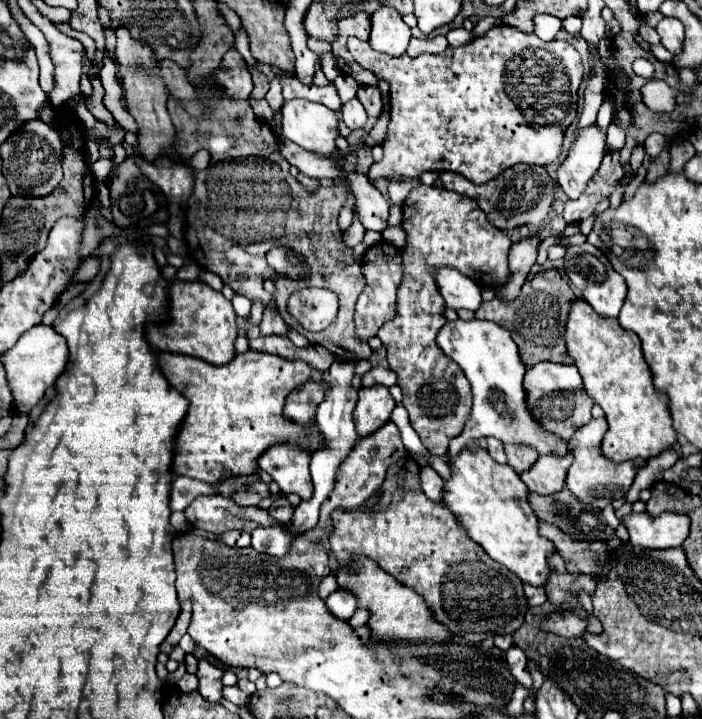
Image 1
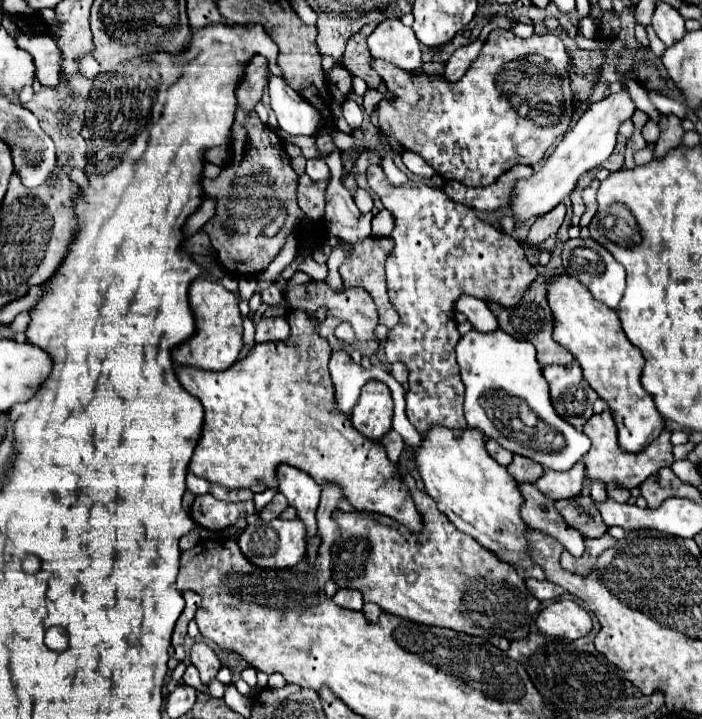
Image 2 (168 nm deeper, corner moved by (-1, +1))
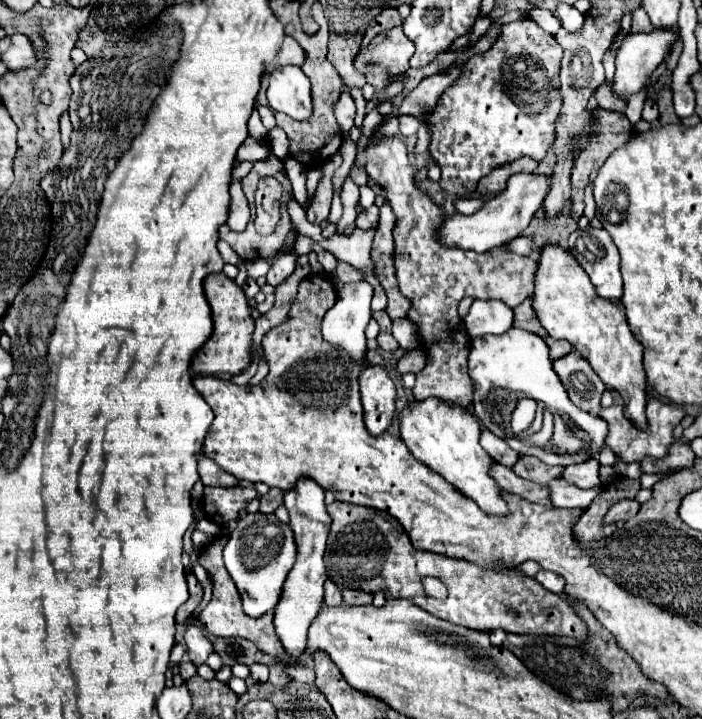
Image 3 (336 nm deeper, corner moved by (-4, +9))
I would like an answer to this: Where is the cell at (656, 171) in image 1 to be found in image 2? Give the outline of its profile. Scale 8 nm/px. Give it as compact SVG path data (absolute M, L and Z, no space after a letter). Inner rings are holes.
M661 116L659 120L659 128L661 128L661 136L655 144L655 160L661 160L667 156L667 152L675 150L677 146L681 146L681 138L683 138L683 126L681 120L675 116Z

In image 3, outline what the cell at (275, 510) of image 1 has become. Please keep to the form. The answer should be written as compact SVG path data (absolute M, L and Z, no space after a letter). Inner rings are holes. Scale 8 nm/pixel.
M270 488L268 494L260 496L260 512L262 512L262 514L272 514L272 512L282 504L282 496L284 496L282 490Z

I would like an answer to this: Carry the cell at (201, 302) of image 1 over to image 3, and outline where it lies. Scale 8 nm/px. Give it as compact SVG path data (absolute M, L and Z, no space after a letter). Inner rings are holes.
M210 274L204 280L206 298L212 308L214 318L214 332L210 340L204 344L204 348L194 356L192 360L192 372L210 372L214 374L242 374L252 364L252 332L254 332L254 320L250 314L250 306L246 300L244 290L226 274Z

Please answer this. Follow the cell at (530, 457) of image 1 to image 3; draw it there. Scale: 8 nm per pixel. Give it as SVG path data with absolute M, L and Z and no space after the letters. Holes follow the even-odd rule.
M520 456L516 466L512 468L520 478L538 482L538 484L548 484L552 478L562 476L564 468L562 466L546 466L540 462L536 456Z

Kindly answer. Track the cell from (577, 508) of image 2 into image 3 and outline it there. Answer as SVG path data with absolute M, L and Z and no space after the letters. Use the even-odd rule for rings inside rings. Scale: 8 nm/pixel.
M620 500L618 504L614 504L610 508L610 512L606 514L606 522L618 522L618 520L630 520L632 516L636 516L636 512L640 510L640 502L636 500Z

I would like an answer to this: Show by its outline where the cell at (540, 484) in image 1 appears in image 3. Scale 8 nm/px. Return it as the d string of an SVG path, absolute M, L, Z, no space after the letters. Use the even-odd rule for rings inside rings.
M586 460L582 464L574 464L574 466L568 466L562 474L564 480L568 480L570 484L576 484L578 488L596 488L600 484L600 474L598 474L598 460Z

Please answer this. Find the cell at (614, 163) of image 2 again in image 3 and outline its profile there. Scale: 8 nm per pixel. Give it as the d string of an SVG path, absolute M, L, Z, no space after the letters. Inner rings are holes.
M594 108L592 116L600 122L600 128L596 132L596 138L584 148L584 152L578 154L574 168L572 168L572 206L570 206L570 216L578 220L584 212L584 188L588 184L588 176L592 170L598 170L606 156L614 152L614 148L626 144L626 140L632 134L632 124L622 112L614 110L604 110L604 108Z

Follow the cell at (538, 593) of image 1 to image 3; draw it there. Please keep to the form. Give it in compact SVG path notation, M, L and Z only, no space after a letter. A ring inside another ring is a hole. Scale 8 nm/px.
M540 570L534 578L536 578L536 582L538 582L544 590L548 590L548 592L554 592L554 594L562 594L562 592L564 592L564 580L562 580L558 574L554 574L554 572Z

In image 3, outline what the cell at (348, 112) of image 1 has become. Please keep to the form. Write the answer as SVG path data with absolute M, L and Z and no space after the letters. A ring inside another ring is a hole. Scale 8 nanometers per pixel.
M344 92L338 102L334 104L334 116L336 116L336 122L340 126L340 132L346 134L350 132L350 128L354 126L354 116L356 116L356 106L354 106L354 100L348 92Z

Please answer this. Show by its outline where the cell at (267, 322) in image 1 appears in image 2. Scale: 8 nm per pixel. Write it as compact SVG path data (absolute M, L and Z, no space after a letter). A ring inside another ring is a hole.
M271 286L271 288L267 288L265 292L261 292L261 300L263 300L263 304L267 304L267 306L277 306L277 304L283 300L283 296L281 296L281 292L279 292L279 286Z

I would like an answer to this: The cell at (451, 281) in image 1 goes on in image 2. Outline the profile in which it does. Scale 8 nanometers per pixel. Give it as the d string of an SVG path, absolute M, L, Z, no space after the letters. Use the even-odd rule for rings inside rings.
M459 296L459 300L455 302L455 312L465 314L473 328L481 332L493 332L493 328L497 326L495 316L487 308L487 302L475 296Z

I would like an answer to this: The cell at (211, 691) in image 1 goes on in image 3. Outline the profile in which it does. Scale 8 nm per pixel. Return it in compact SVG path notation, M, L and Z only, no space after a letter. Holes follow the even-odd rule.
M188 624L184 632L184 642L188 648L188 656L192 664L204 664L206 658L214 652L210 640L204 636L204 632L196 624Z

